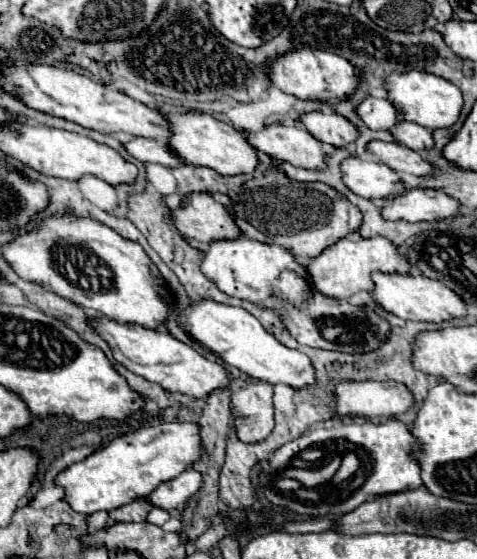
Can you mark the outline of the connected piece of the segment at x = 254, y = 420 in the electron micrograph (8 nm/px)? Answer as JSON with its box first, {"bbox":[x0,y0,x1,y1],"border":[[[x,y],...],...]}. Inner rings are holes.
{"bbox":[231,379,273,443],"border":[[[251,379],[245,387],[231,393],[233,413],[237,415],[237,435],[245,443],[265,439],[273,421],[273,387],[265,381]]]}

